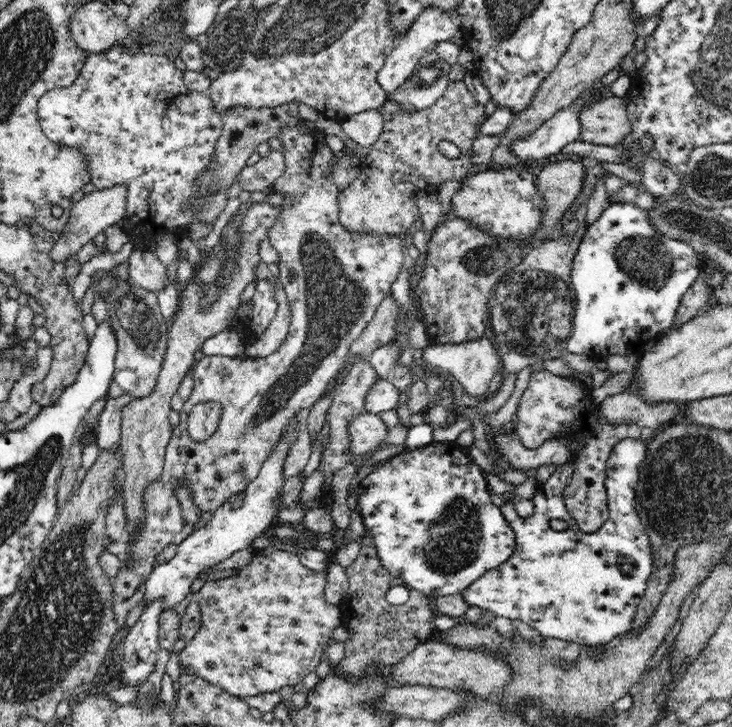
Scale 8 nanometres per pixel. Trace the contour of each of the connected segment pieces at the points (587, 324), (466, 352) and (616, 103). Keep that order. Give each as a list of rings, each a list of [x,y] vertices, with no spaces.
[[[629,202],[610,203],[582,237],[571,270],[576,301],[566,349],[572,354],[586,354],[599,364],[603,364],[610,354],[636,356],[640,360],[674,330],[680,301],[703,268],[701,253],[685,240],[678,240],[676,244],[677,237],[657,232],[647,210]]]
[[[482,337],[460,344],[432,344],[426,346],[422,362],[427,362],[437,371],[448,371],[462,386],[468,395],[477,400],[485,399],[490,394],[490,383],[494,376],[502,371],[502,363],[492,339]]]
[[[614,95],[584,109],[580,122],[581,140],[602,146],[622,142],[632,130],[624,96]]]

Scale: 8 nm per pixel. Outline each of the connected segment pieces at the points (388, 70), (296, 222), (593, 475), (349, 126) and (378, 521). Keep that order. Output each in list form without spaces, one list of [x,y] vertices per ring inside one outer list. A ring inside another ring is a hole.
[[[428,7],[414,21],[410,32],[406,32],[404,38],[399,38],[396,42],[396,48],[386,57],[384,66],[380,68],[377,74],[378,85],[384,89],[387,96],[393,95],[402,86],[406,80],[412,78],[419,60],[430,50],[435,50],[436,44],[444,40],[458,44],[464,47],[464,32],[461,31],[460,24],[454,19],[452,14],[446,13],[440,9]]]
[[[289,126],[283,128],[277,134],[277,138],[279,138],[280,142],[282,142],[284,158],[286,161],[286,172],[284,172],[284,174],[282,174],[282,176],[276,180],[276,183],[274,184],[275,192],[282,192],[282,194],[286,194],[288,197],[281,203],[281,213],[279,219],[271,228],[268,241],[272,243],[274,248],[277,248],[281,258],[278,280],[280,280],[281,286],[288,297],[288,302],[290,305],[291,323],[289,326],[288,336],[286,336],[286,340],[282,343],[282,346],[280,346],[276,352],[270,354],[270,356],[241,358],[220,355],[205,355],[205,357],[195,366],[194,390],[192,390],[190,399],[184,404],[184,408],[182,408],[182,410],[179,412],[181,419],[180,424],[173,428],[172,438],[170,440],[170,444],[168,444],[168,450],[166,450],[164,470],[162,471],[161,477],[157,481],[154,481],[144,493],[143,505],[144,509],[146,509],[146,520],[144,520],[144,527],[141,528],[139,537],[135,541],[130,542],[130,548],[132,549],[132,560],[134,560],[134,562],[132,562],[132,566],[130,568],[123,565],[120,573],[118,576],[116,576],[116,579],[112,580],[114,581],[113,592],[115,592],[116,600],[119,602],[129,599],[136,592],[136,588],[140,586],[140,582],[144,582],[144,580],[148,578],[148,572],[152,571],[156,556],[162,552],[162,549],[165,546],[168,546],[169,544],[180,544],[187,536],[190,536],[190,533],[194,534],[194,532],[197,530],[208,526],[215,512],[220,509],[232,495],[242,493],[248,484],[252,483],[253,480],[257,478],[265,462],[270,459],[270,456],[272,456],[274,448],[276,448],[276,446],[278,446],[278,444],[280,444],[280,442],[286,438],[289,426],[294,425],[294,428],[296,428],[296,424],[298,424],[296,420],[297,414],[303,409],[311,409],[321,398],[322,394],[324,394],[325,389],[327,389],[327,385],[333,380],[333,378],[337,376],[342,366],[344,366],[344,360],[348,354],[348,350],[350,350],[350,345],[358,338],[358,336],[360,336],[360,334],[362,334],[362,331],[366,328],[367,324],[372,320],[372,318],[374,318],[374,314],[376,314],[376,310],[378,310],[380,302],[382,302],[382,300],[384,300],[388,294],[391,294],[392,284],[396,281],[400,272],[409,264],[408,247],[412,244],[412,234],[410,234],[408,230],[406,230],[406,232],[398,232],[398,234],[353,232],[352,230],[347,230],[347,228],[344,228],[343,224],[340,224],[339,203],[336,200],[338,198],[339,190],[336,188],[336,185],[334,185],[333,178],[329,176],[329,173],[333,170],[332,167],[330,167],[330,158],[332,158],[333,153],[330,151],[330,148],[327,147],[327,136],[325,133],[317,130],[308,134],[303,134],[302,132],[298,131],[296,126]],[[200,402],[216,402],[217,404],[221,405],[221,414],[216,432],[214,432],[214,434],[212,434],[212,436],[210,436],[207,440],[202,442],[191,439],[187,429],[188,416],[192,411],[192,408]],[[178,476],[185,476],[185,478],[189,480],[191,483],[189,488],[191,488],[191,492],[193,492],[193,499],[198,507],[202,509],[202,516],[198,524],[191,525],[183,520],[180,501],[178,501],[176,495],[173,493],[172,482],[174,482]]]
[[[547,369],[534,372],[515,413],[514,428],[522,445],[529,450],[536,450],[550,440],[578,439],[579,450],[570,457],[574,470],[563,490],[563,499],[568,513],[585,533],[596,532],[609,518],[605,482],[607,462],[614,446],[630,438],[640,440],[643,427],[635,422],[612,424],[606,421],[600,415],[600,403],[593,402],[592,391],[577,377],[555,376]]]
[[[379,109],[365,110],[341,121],[346,137],[358,145],[370,148],[380,138],[383,131],[384,117]]]
[[[457,442],[431,443],[406,450],[372,471],[358,485],[358,510],[368,536],[374,540],[382,566],[401,578],[408,588],[415,588],[429,598],[460,594],[488,570],[500,566],[513,555],[515,534],[500,508],[492,503],[483,469]]]

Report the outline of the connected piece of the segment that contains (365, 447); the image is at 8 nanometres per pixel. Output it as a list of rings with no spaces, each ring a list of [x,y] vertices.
[[[368,413],[356,416],[354,422],[350,422],[349,425],[354,458],[374,451],[378,452],[378,448],[383,450],[390,446],[385,442],[389,436],[389,430],[390,428],[382,421],[379,414]]]

